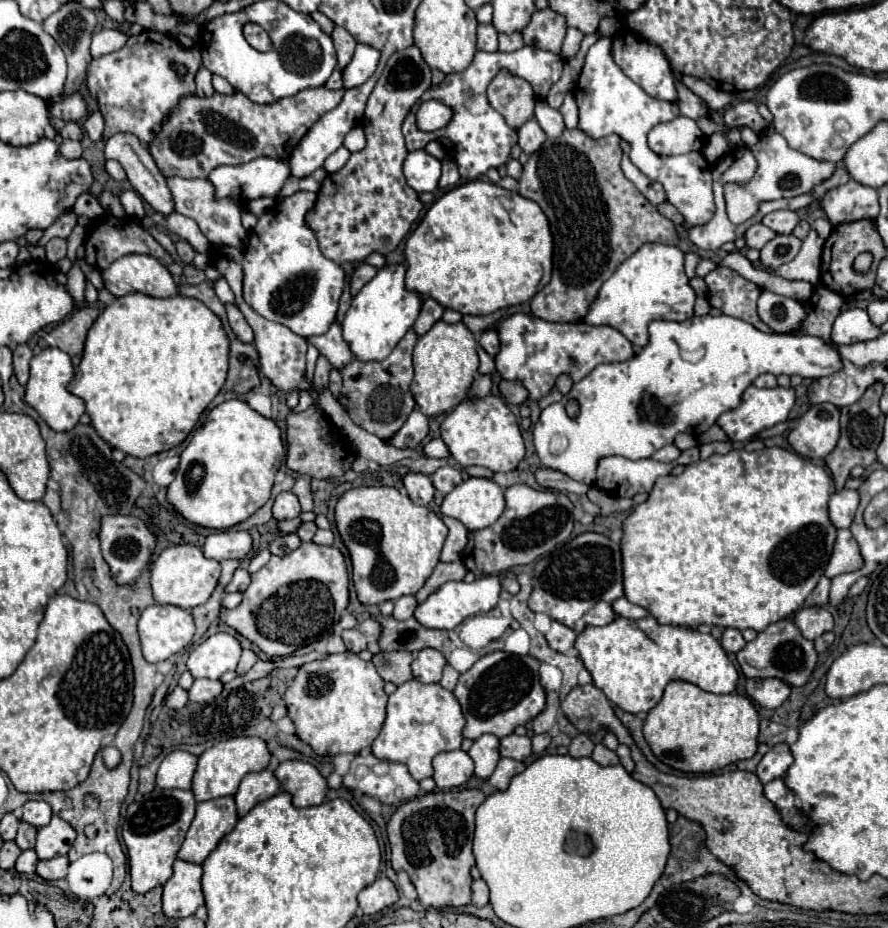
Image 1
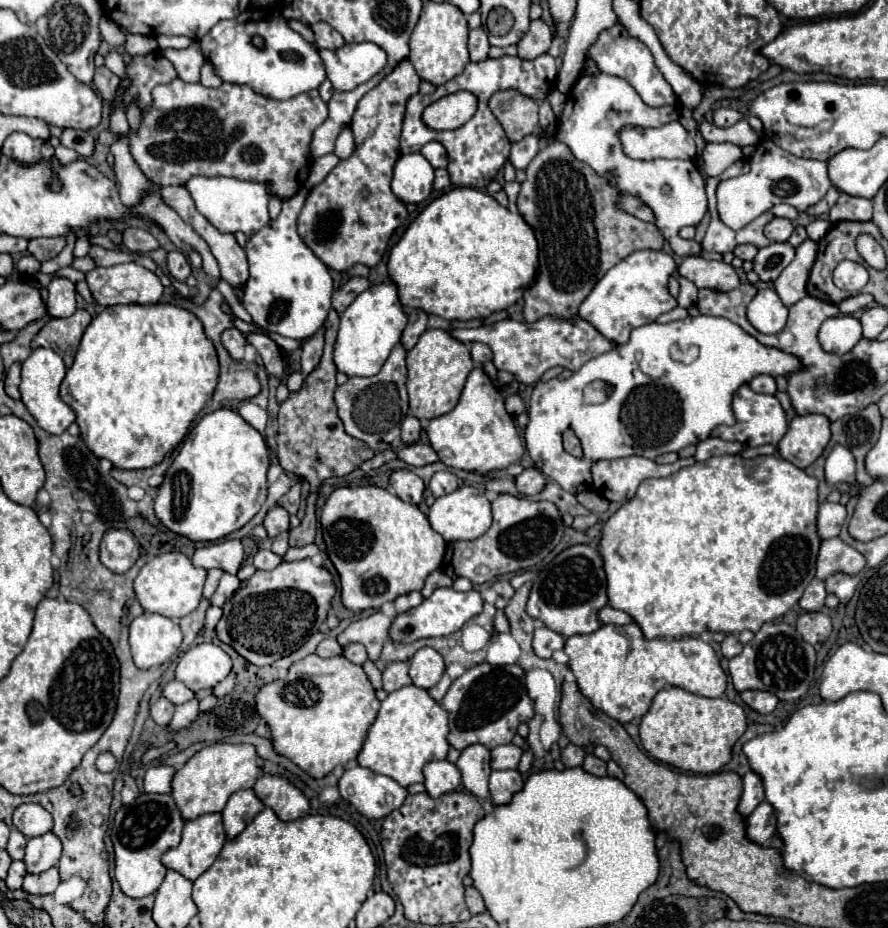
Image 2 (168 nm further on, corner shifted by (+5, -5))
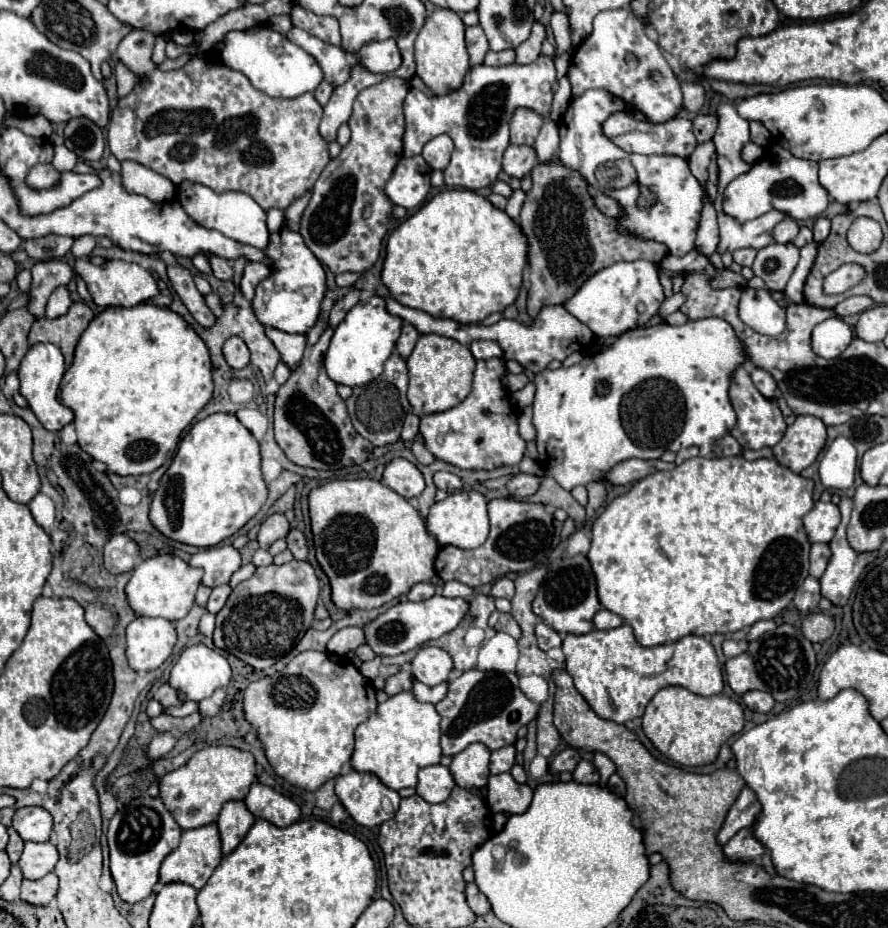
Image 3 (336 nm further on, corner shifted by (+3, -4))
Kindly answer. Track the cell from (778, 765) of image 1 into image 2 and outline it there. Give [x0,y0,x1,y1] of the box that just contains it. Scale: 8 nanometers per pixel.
[738,772,764,818]

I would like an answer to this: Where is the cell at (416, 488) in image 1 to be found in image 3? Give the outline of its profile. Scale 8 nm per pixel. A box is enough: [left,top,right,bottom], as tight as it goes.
[382,459,424,499]

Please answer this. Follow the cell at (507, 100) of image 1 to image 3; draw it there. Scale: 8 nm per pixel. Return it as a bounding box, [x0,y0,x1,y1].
[508,107,542,145]

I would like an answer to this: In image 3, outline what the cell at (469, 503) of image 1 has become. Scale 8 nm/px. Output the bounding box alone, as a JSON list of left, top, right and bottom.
[426,491,488,549]

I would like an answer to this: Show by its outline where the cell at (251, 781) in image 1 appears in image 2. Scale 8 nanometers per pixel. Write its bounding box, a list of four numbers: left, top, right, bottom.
[222,790,264,838]

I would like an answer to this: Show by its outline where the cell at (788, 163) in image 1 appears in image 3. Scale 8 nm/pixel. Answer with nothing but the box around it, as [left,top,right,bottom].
[724,145,828,223]

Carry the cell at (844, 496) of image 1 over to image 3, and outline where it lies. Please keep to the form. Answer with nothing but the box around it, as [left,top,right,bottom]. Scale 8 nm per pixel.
[804,501,840,543]

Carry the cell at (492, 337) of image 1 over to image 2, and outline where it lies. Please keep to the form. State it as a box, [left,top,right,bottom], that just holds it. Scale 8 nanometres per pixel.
[470,342,492,366]

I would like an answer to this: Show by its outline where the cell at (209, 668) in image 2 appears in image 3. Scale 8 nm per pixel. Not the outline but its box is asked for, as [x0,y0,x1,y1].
[170,645,230,701]

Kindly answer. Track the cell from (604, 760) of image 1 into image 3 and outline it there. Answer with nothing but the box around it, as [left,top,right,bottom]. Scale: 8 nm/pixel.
[574,761,600,783]

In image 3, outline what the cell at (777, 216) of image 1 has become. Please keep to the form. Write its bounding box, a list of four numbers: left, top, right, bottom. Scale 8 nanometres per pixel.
[772,217,798,243]

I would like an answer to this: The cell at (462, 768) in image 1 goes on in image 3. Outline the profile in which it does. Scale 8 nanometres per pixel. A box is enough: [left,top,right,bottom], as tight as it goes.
[418,765,456,803]

